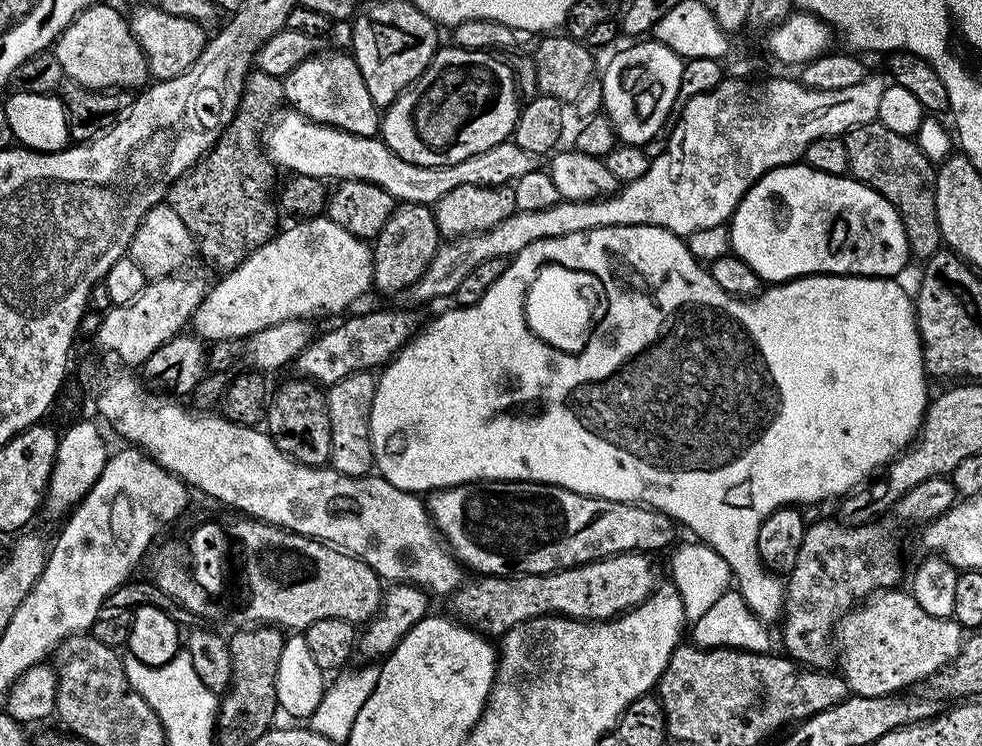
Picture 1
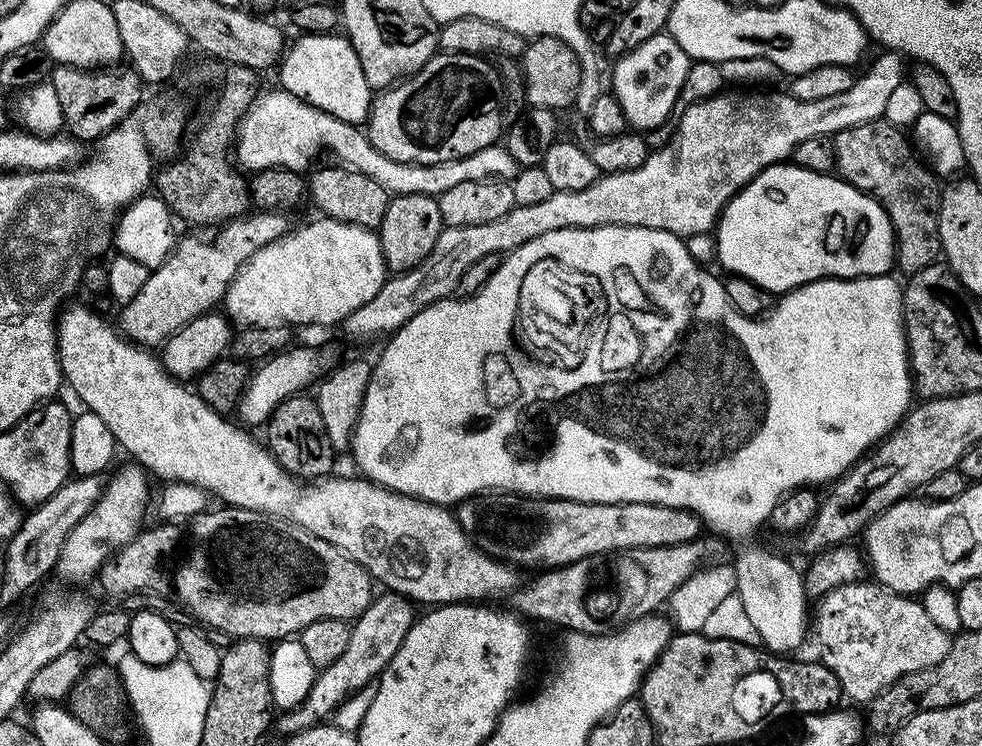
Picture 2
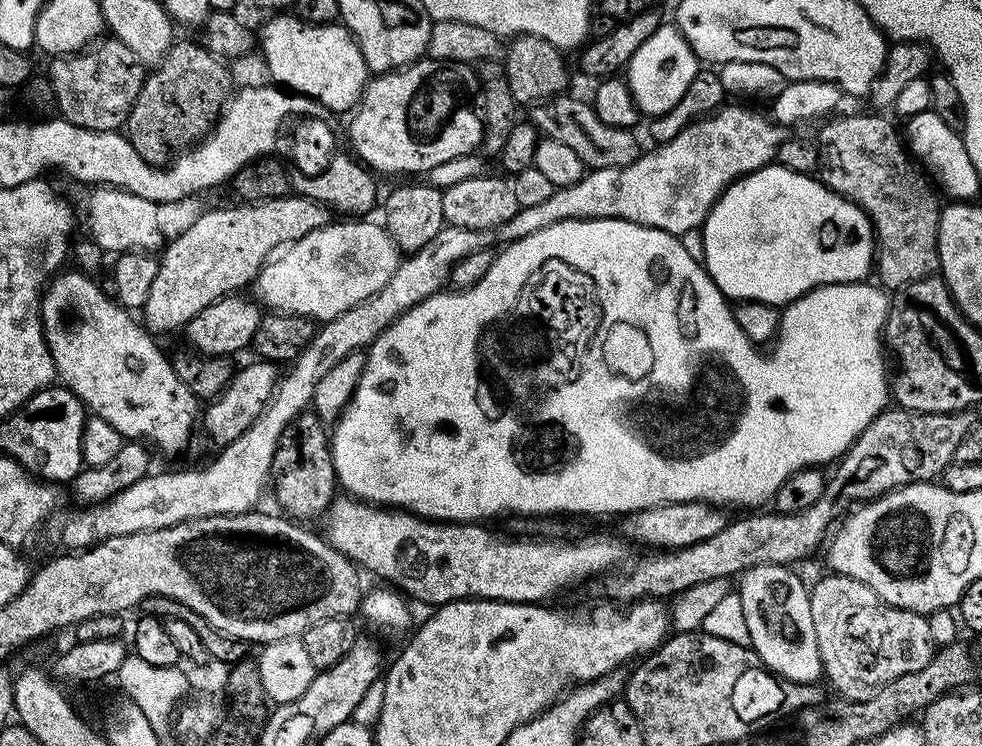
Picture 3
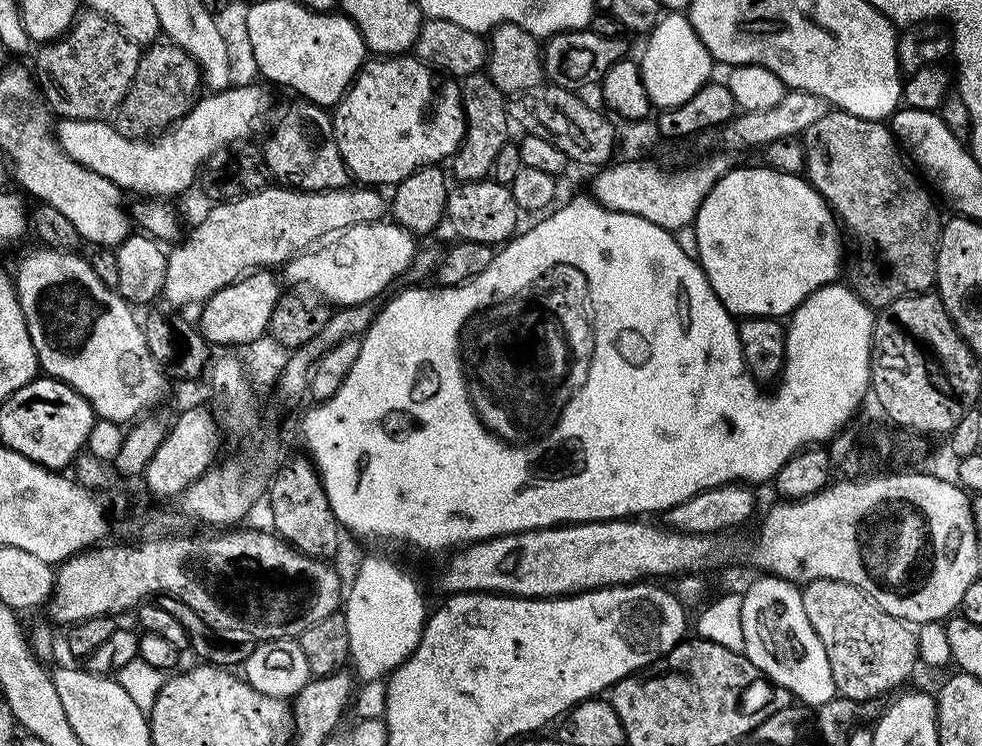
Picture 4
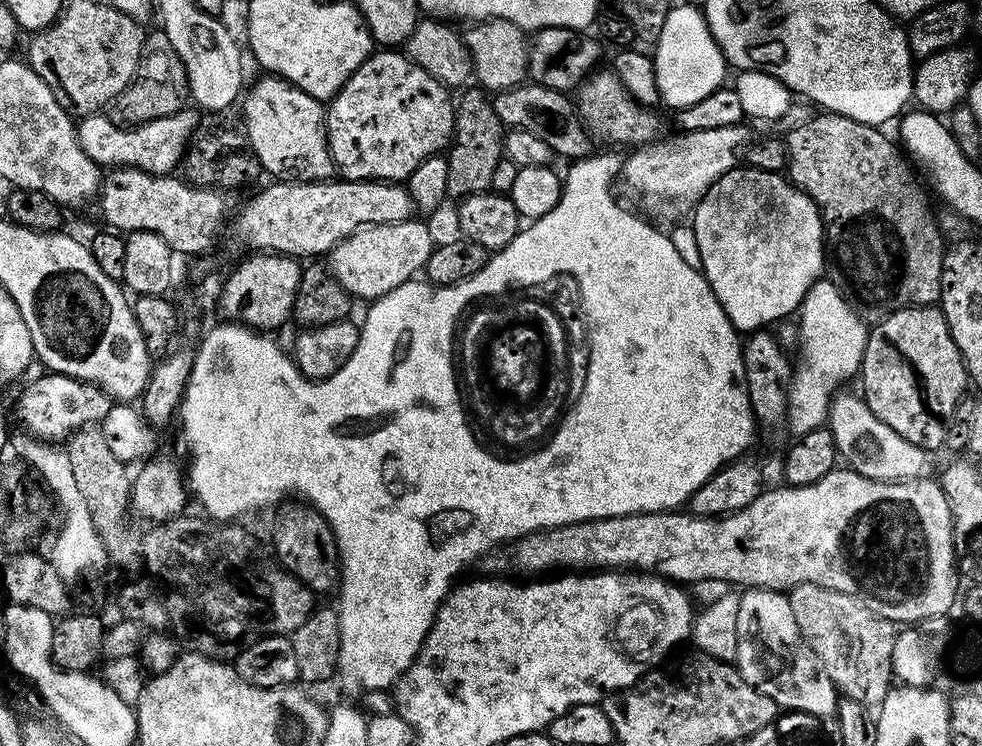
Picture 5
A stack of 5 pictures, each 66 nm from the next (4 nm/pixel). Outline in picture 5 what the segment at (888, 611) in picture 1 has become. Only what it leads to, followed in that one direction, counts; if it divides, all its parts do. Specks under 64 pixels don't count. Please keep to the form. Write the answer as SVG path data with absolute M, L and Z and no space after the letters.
M799 584L787 593L794 622L824 665L826 674L847 699L879 705L894 684L892 659L897 629L877 616L859 596L830 590L821 584Z

